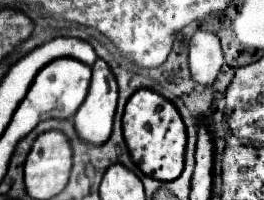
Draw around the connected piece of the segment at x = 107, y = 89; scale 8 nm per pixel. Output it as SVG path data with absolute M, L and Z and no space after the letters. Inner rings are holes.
M103 59L93 65L91 87L85 103L73 117L75 131L89 145L103 145L111 137L113 115L117 107L117 81Z

